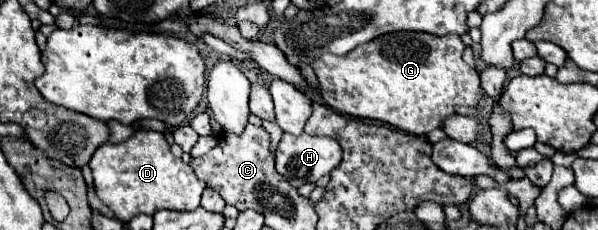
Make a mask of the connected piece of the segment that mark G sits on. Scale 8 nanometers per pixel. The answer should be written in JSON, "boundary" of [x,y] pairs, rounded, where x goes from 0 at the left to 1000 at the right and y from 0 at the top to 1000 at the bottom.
{"boundary":[[[649,143],[639,152],[605,204],[595,204],[575,248],[542,230],[535,257],[522,274],[525,317],[535,343],[535,404],[542,448],[562,491],[599,509],[599,517],[625,517],[635,535],[649,535],[669,570],[686,587],[709,596],[722,561],[732,561],[749,500],[759,500],[759,457],[796,465],[803,439],[803,343],[796,300],[773,265],[776,187],[766,152],[719,152],[719,143]]]}

